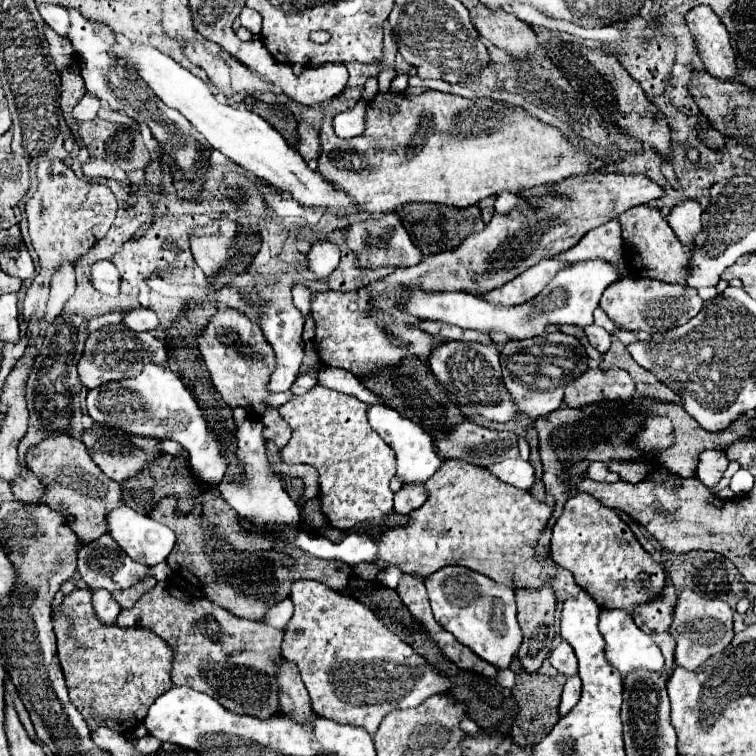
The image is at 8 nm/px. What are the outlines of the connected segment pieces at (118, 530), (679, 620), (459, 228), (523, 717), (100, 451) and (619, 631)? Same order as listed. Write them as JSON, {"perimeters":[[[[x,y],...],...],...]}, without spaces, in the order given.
{"perimeters":[[[[119,505],[115,509],[109,511],[107,515],[107,533],[117,541],[117,545],[137,563],[143,563],[143,565],[157,565],[161,561],[167,559],[167,555],[173,551],[175,547],[175,533],[165,527],[163,523],[157,523],[155,519],[147,517],[147,515],[141,515],[137,511],[133,511],[131,507],[127,505]]],[[[683,589],[673,609],[673,623],[669,627],[675,639],[675,665],[687,671],[697,671],[711,655],[723,651],[733,639],[733,609],[719,599],[699,597],[697,593]]],[[[407,203],[395,209],[395,213],[399,215],[403,227],[407,229],[409,237],[413,239],[413,243],[427,255],[427,253],[441,253],[441,251],[449,251],[457,245],[461,245],[461,241],[465,241],[467,235],[481,231],[485,225],[481,221],[481,209],[469,207],[469,209],[455,209],[455,207],[447,207],[447,205],[435,205],[435,203]]],[[[517,659],[511,663],[509,667],[515,673],[515,687],[513,687],[513,697],[519,703],[519,715],[517,721],[513,725],[511,737],[513,743],[517,743],[519,747],[533,747],[537,745],[553,727],[555,723],[561,719],[559,715],[559,699],[561,699],[561,691],[563,685],[567,681],[565,675],[557,675],[557,677],[547,677],[543,673],[525,673],[521,671],[521,665],[517,663]]],[[[95,423],[89,431],[81,433],[81,441],[85,443],[93,463],[113,481],[123,481],[127,477],[133,477],[137,471],[153,463],[153,459],[161,453],[157,439],[141,437],[141,435],[127,435],[125,431],[117,431],[113,427],[105,427],[101,423]]],[[[603,609],[599,613],[599,629],[605,639],[605,653],[609,663],[625,677],[633,669],[649,669],[649,671],[661,671],[663,669],[663,655],[659,647],[645,635],[635,623],[633,617],[627,611],[621,609]]]]}

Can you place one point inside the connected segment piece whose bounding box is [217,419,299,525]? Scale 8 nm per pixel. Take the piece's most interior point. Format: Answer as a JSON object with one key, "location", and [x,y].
{"location":[262,499]}

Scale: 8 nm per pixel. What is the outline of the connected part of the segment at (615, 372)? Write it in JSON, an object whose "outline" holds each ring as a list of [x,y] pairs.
{"outline":[[[619,367],[587,369],[581,377],[565,387],[565,403],[569,407],[583,407],[599,401],[631,403],[637,395],[635,381]]]}

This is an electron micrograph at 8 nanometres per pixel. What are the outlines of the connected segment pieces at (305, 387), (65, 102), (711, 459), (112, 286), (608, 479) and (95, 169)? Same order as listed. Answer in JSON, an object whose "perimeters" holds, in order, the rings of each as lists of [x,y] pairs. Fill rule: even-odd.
{"perimeters":[[[[299,375],[299,379],[297,379],[297,381],[293,383],[293,387],[291,387],[291,393],[293,393],[293,395],[301,395],[301,393],[309,391],[315,383],[317,383],[317,379],[315,379],[313,375]]],[[[79,65],[63,69],[61,71],[61,109],[63,109],[63,117],[65,117],[67,125],[71,127],[71,131],[75,135],[77,135],[77,121],[73,119],[71,111],[85,93],[87,93],[87,89],[85,89],[85,83],[81,79]]],[[[707,449],[699,455],[699,461],[697,461],[697,477],[701,479],[703,485],[707,487],[715,487],[725,469],[729,465],[729,459],[725,455],[725,451],[717,451],[717,449]]],[[[97,261],[91,267],[91,285],[105,295],[117,295],[121,285],[117,267],[111,261]]],[[[591,463],[587,467],[587,477],[593,481],[599,481],[599,483],[615,483],[617,481],[617,475],[609,473],[605,463]]],[[[89,157],[87,163],[83,163],[83,173],[89,179],[97,179],[97,177],[105,177],[105,179],[117,179],[117,181],[125,181],[127,173],[123,169],[119,169],[117,165],[99,159],[99,157]]]]}

